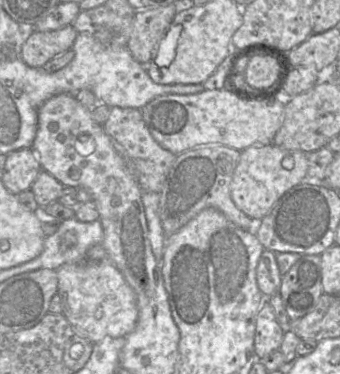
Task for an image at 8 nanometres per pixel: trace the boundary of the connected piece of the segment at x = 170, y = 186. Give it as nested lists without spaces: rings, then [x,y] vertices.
[[[201,145],[176,156],[160,192],[159,217],[167,240],[205,208],[215,208],[236,226],[254,232],[254,222],[231,198],[231,181],[241,151],[222,145]]]

